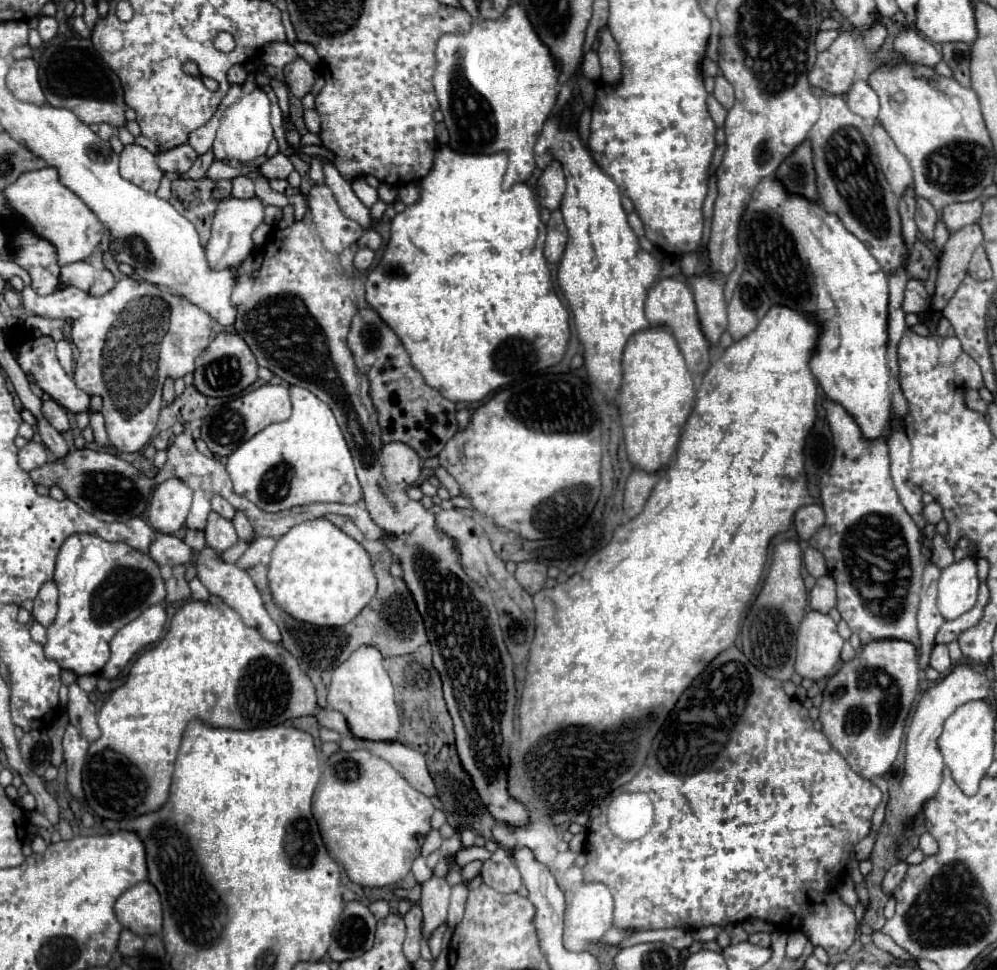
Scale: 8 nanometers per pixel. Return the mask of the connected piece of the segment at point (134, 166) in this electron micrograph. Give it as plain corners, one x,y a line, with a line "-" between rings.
127,145
119,155
119,171
121,177
135,183
137,187
155,193
159,187
159,181
163,177
163,171
157,167
155,155
149,153
141,145

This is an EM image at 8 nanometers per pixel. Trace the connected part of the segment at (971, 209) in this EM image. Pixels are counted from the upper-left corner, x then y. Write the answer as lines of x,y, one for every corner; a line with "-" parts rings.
969,201
969,203
951,203
943,209
943,223
949,229
949,233
959,231
961,227
977,223
981,215
981,201

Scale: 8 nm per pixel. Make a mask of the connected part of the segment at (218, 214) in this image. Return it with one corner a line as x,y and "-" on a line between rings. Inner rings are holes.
257,197
221,199
217,203
217,211
215,211
215,217
211,223
211,237
209,237
209,243
205,247
209,267
213,271
221,271
221,269
227,269
227,267
233,267
233,265
239,265
241,261
245,261
249,257
249,253
253,251
251,233
263,221
263,217
265,217
265,205

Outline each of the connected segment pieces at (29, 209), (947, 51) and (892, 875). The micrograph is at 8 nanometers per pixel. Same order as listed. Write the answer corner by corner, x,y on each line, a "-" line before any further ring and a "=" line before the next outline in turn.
45,167
43,171
29,171
21,175
11,187
3,189
9,205
29,223
41,237
49,239
59,257
59,265
85,261
103,239
103,225
97,215
59,181
59,173
53,167
=
945,43
943,61
951,67
953,77
961,85
969,85
969,45
967,43
=
899,861
897,865
893,865
893,867
885,873
885,877
883,877
883,881
881,881
881,889
883,889
887,895
893,895
893,891
899,887
899,883
901,883
903,877
905,877
905,871
907,871
907,863
905,863
905,861

